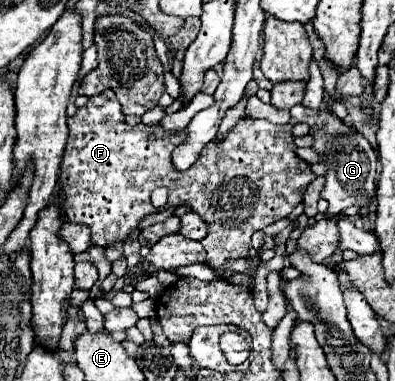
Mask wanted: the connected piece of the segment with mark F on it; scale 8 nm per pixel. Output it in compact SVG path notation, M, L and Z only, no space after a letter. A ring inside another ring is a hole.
M102 95L92 97L74 117L68 119L70 137L64 151L62 173L60 173L60 195L64 197L60 203L60 213L68 223L88 225L92 231L92 245L108 247L116 241L124 241L132 231L138 229L140 221L146 215L156 213L150 203L150 193L156 187L166 187L168 201L165 208L190 205L194 213L198 213L208 223L208 235L200 241L208 253L208 263L214 269L220 269L228 259L248 257L250 237L254 231L264 229L266 225L284 219L292 213L292 209L302 201L302 195L308 183L314 181L314 173L306 161L296 155L292 125L274 125L264 119L242 119L228 133L222 143L208 143L204 147L196 165L188 171L176 171L170 161L170 153L184 141L186 131L178 135L168 135L160 125L136 125L130 127L124 123L124 115L120 111L120 103L116 99L104 99ZM148 135L156 135L156 141L148 141Z

